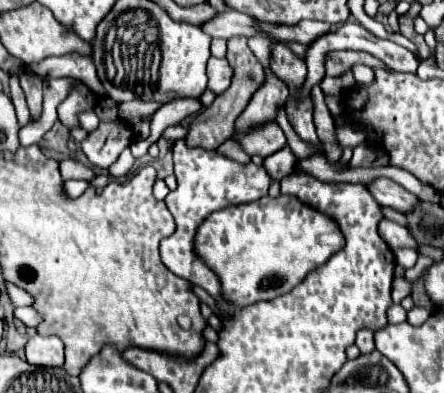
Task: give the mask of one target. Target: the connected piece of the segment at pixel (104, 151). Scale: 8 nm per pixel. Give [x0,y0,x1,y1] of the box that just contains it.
[82,122,132,168]

